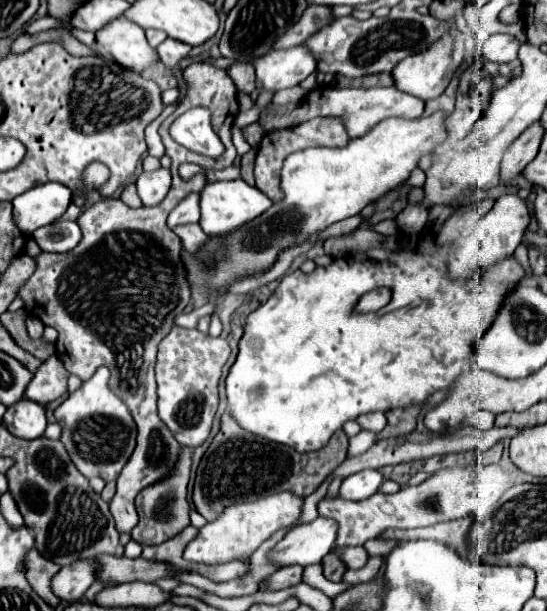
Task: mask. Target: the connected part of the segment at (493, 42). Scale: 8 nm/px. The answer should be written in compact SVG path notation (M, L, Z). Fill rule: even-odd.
M498 33L492 35L482 49L484 59L488 61L496 61L496 63L510 63L514 59L518 59L518 49L520 49L520 41L514 35L508 33Z

